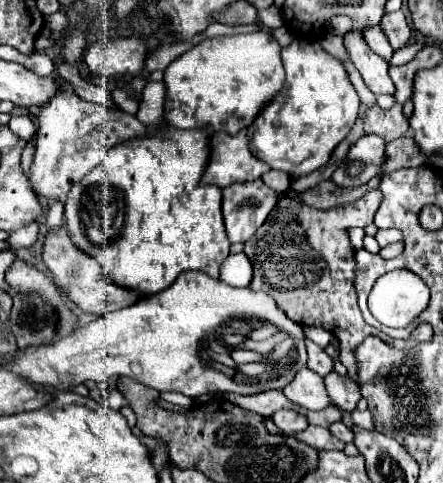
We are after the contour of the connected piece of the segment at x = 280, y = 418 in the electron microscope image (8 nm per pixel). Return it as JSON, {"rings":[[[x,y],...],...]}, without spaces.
{"rings":[[[275,411],[273,421],[285,435],[293,435],[297,431],[303,431],[309,425],[307,419],[297,411]]]}

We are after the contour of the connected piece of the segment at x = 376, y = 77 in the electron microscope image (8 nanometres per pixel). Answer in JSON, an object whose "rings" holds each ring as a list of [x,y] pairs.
{"rings":[[[347,31],[343,35],[343,45],[345,45],[345,51],[347,51],[351,63],[363,75],[365,85],[373,93],[393,95],[395,87],[393,87],[391,77],[387,75],[387,69],[389,69],[387,61],[381,55],[373,53],[373,49],[367,45],[367,41],[361,35],[357,35],[355,31]]]}

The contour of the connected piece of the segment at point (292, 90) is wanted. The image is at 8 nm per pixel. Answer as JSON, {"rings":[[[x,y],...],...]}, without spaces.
{"rings":[[[297,37],[281,49],[281,59],[286,73],[285,101],[279,105],[279,95],[275,95],[259,111],[249,127],[249,141],[253,155],[269,163],[271,169],[301,177],[329,161],[331,151],[351,131],[361,103],[343,61],[329,55],[317,41]]]}

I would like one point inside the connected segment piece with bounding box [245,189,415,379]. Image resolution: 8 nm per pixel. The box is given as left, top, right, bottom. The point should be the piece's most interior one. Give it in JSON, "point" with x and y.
{"point":[302,257]}

